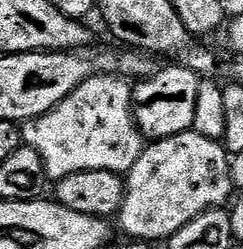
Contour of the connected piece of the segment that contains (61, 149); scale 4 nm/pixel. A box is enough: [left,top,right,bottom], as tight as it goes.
[21,75,144,182]

